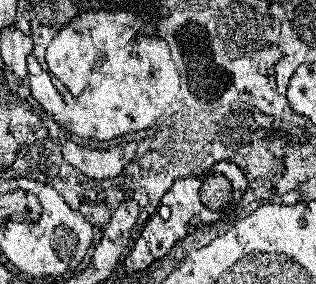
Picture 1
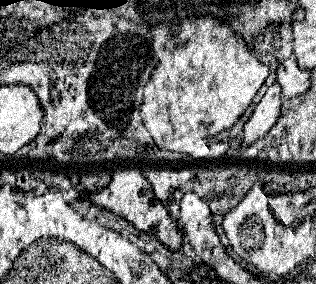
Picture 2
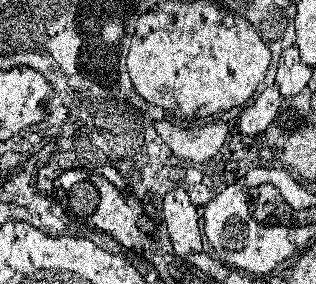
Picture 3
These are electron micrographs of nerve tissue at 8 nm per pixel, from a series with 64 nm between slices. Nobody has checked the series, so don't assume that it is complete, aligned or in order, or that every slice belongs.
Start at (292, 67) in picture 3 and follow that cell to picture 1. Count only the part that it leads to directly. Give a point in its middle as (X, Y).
(13, 46)

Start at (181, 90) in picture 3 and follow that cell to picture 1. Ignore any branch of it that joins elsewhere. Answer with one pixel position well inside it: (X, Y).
(94, 88)

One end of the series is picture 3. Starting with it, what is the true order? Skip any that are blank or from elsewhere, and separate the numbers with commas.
3, 2, 1

